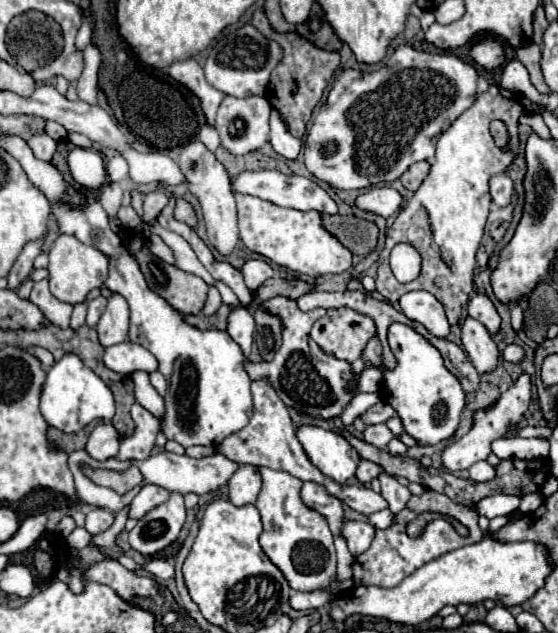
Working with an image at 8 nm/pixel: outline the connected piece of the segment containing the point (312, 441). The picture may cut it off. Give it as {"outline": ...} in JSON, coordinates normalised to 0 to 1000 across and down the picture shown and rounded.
{"outline":[[[545,670],[530,676],[530,689],[552,720],[552,727],[584,752],[606,765],[627,758],[645,730],[642,714],[602,682],[573,673]]]}

